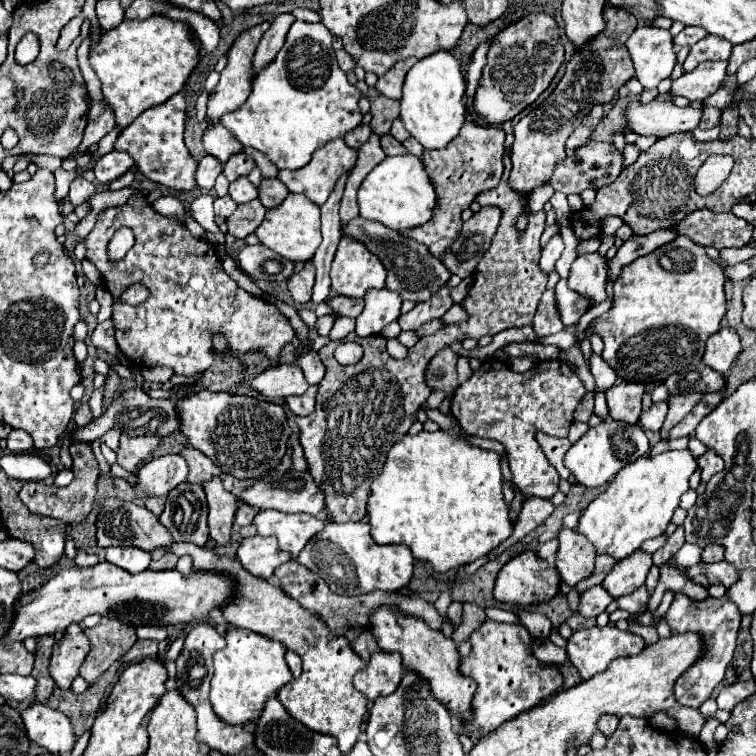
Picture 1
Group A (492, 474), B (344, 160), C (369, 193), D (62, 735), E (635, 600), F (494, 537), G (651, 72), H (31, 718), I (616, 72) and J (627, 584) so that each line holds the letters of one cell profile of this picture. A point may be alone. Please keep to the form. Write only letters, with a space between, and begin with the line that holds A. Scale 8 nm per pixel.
A F
B
C
D H
E
G
I
J

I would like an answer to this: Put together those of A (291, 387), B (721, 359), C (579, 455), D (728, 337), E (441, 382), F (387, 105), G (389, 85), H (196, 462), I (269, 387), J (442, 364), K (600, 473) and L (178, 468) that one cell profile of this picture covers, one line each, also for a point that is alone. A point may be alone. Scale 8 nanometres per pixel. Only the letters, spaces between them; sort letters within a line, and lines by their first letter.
A I
B D
C K
E J
F
G
H
L

